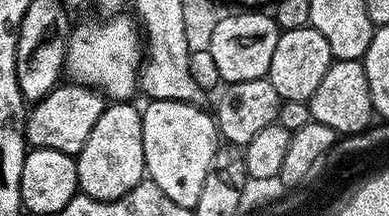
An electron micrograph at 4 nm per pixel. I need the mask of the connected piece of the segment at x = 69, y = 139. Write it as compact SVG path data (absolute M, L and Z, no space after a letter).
M61 83L27 110L24 123L27 144L34 149L49 149L73 155L80 153L86 139L90 139L90 131L94 131L94 123L98 123L104 108L105 98L95 89Z

